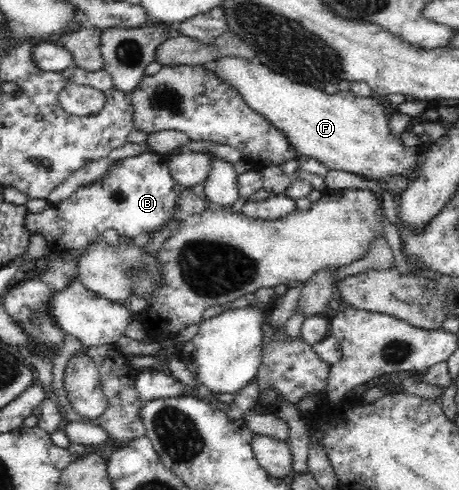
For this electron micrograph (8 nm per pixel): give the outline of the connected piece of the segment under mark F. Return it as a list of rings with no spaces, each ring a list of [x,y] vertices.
[[[223,56],[211,67],[213,71],[217,71],[219,77],[239,89],[249,107],[285,131],[285,135],[289,137],[289,141],[293,143],[300,157],[319,160],[328,170],[357,174],[371,182],[387,182],[400,177],[411,183],[421,176],[424,152],[421,148],[417,148],[417,145],[405,146],[401,135],[389,129],[389,118],[385,117],[387,110],[375,101],[373,96],[357,96],[351,91],[340,89],[335,94],[327,94],[325,91],[292,81],[289,77],[271,70],[257,60],[248,61],[244,58]]]

